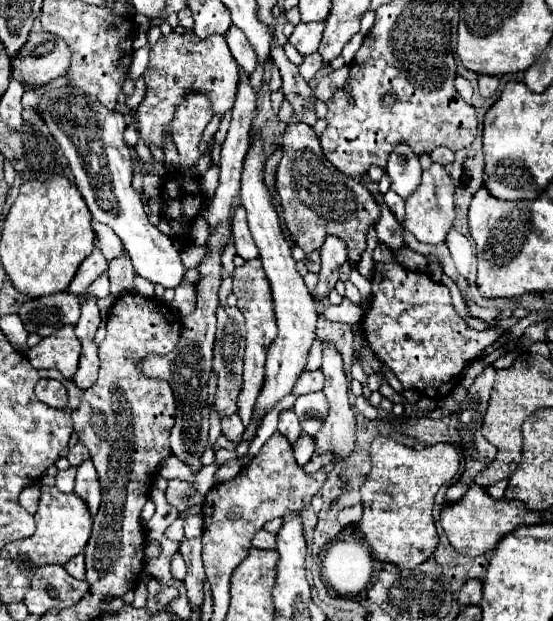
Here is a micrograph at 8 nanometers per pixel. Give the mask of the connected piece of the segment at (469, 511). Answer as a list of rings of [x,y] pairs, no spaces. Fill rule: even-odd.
[[[472,485],[468,489],[468,495],[456,503],[456,507],[444,507],[442,509],[442,527],[448,535],[448,541],[458,553],[476,557],[484,555],[502,539],[502,535],[514,531],[516,527],[524,525],[524,515],[528,513],[528,507],[520,501],[494,501],[482,487]]]

